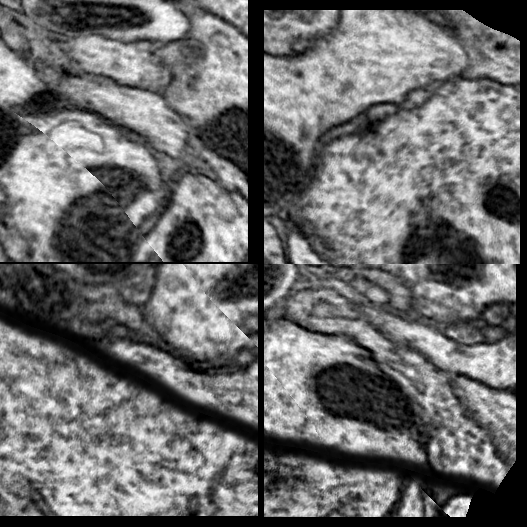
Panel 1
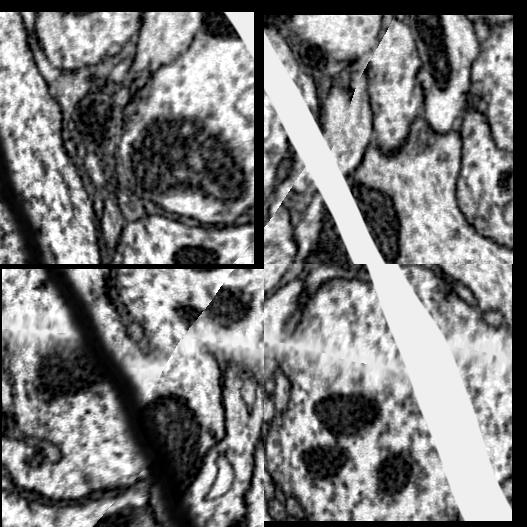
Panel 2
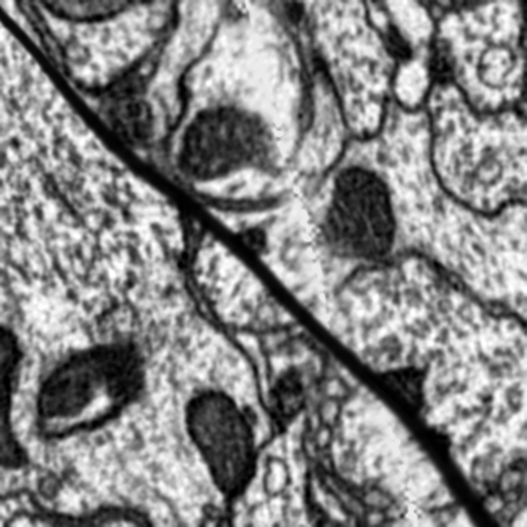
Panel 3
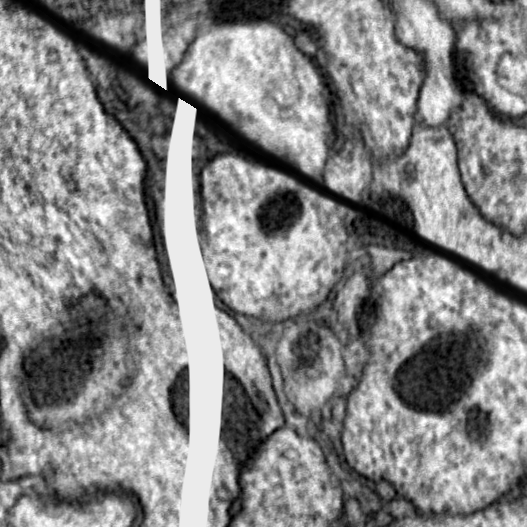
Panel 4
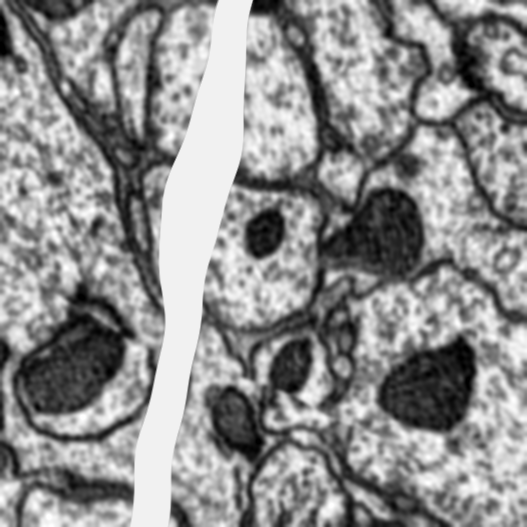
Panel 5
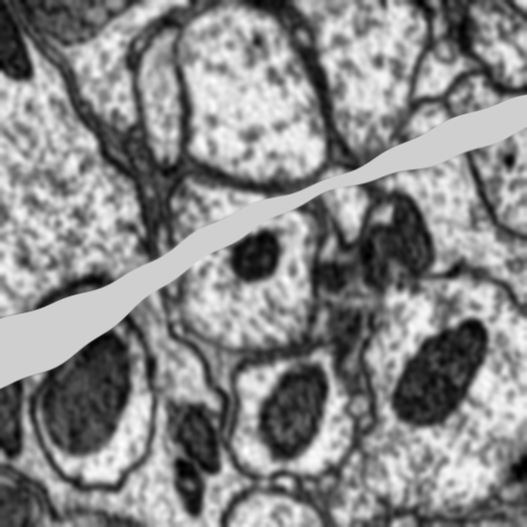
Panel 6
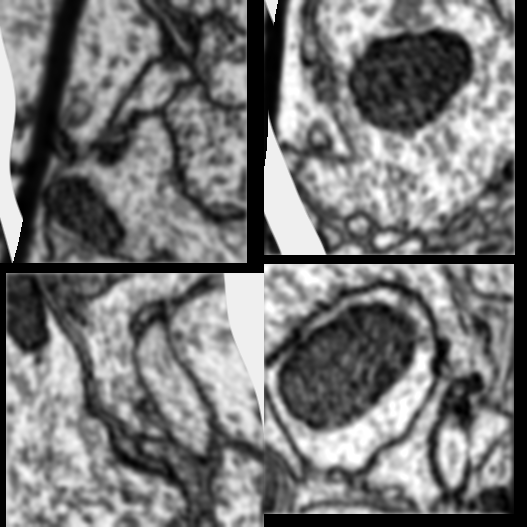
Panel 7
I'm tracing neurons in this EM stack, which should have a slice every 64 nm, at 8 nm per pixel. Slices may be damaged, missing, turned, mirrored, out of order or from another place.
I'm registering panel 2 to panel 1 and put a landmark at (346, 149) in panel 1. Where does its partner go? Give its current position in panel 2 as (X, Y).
(420, 280)

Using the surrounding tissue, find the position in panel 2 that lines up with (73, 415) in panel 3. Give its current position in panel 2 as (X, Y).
(67, 388)

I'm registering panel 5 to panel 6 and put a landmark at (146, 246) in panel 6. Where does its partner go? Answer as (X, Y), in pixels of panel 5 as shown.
(127, 240)

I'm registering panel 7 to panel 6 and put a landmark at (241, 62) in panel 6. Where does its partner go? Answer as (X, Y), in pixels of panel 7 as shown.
(29, 35)

